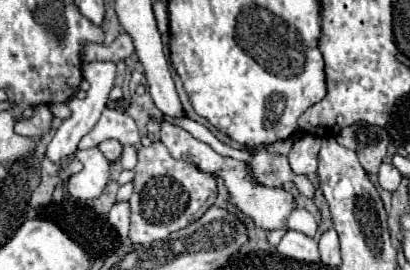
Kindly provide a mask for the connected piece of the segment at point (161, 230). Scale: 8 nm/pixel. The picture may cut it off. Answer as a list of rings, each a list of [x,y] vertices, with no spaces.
[[[153,141],[151,147],[139,149],[139,163],[135,167],[131,205],[131,231],[129,239],[137,245],[147,245],[155,239],[167,239],[173,231],[179,231],[199,219],[217,199],[217,177],[199,171],[187,159],[173,159],[161,141]]]

